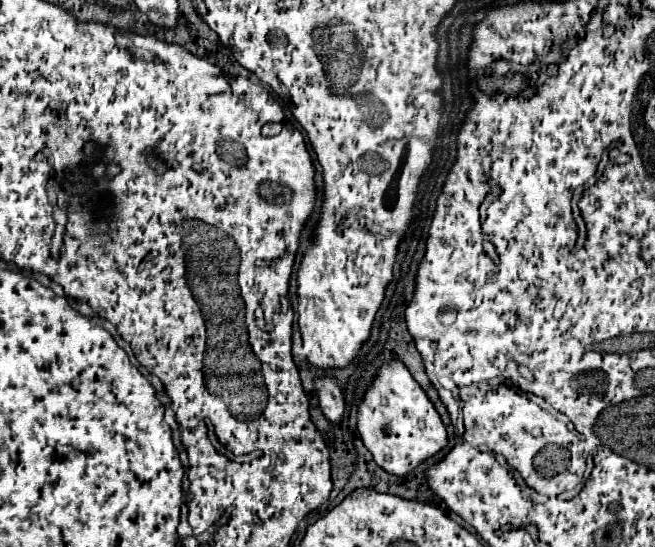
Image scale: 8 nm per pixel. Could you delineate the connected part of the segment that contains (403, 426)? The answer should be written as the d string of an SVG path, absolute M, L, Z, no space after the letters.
M389 359L377 369L357 407L357 429L375 463L397 477L411 473L413 467L447 445L447 431L439 413L399 359Z

